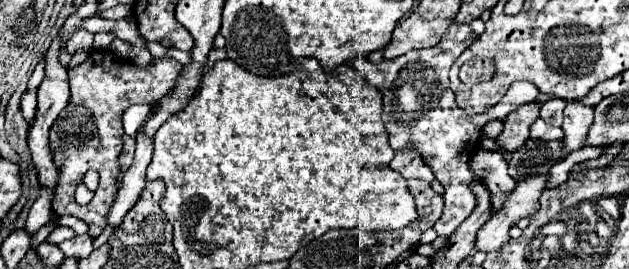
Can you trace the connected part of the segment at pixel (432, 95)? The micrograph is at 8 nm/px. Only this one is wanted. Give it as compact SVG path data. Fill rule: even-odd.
M452 23L444 33L444 37L440 39L440 43L430 49L410 51L392 61L382 61L380 65L374 65L362 57L354 61L356 71L382 93L382 99L384 99L382 121L390 135L390 147L394 151L400 151L400 149L406 149L408 145L416 145L416 151L424 157L434 177L444 185L446 207L444 207L444 215L434 225L440 237L448 237L476 207L476 197L474 197L474 191L470 189L472 173L468 169L468 163L470 163L470 155L476 151L476 143L482 137L480 133L482 127L494 119L504 121L508 113L516 111L520 105L528 101L534 101L536 95L540 93L536 85L532 85L530 81L520 81L520 83L512 83L504 99L488 113L468 115L460 111L450 89L448 71L458 59L458 55L466 49L466 45L472 45L474 39L476 35L472 33L470 25Z

